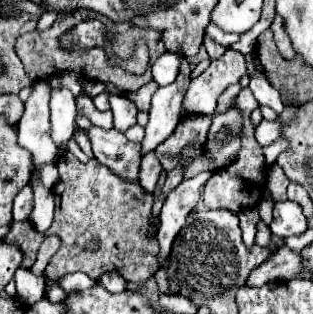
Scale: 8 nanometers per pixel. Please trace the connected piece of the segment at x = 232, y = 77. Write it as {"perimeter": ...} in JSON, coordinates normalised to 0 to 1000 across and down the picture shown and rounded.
{"perimeter":[[[722,156],[722,169],[703,188],[677,194],[671,213],[639,245],[613,252],[607,283],[581,328],[575,379],[639,373],[639,366],[677,373],[703,296],[728,271],[760,264],[760,252],[780,239],[792,239],[780,175]]]}

